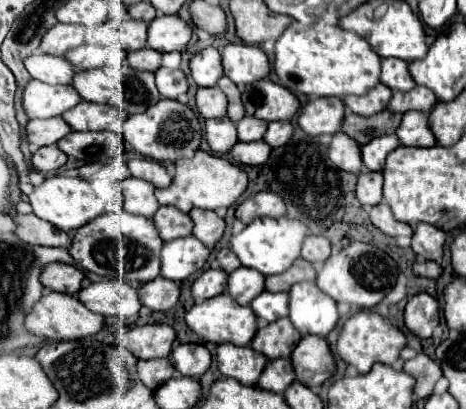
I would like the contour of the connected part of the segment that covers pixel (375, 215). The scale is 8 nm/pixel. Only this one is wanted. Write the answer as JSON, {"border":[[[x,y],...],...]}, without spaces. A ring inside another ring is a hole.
{"border":[[[381,201],[379,205],[371,207],[369,209],[369,217],[371,217],[371,223],[383,231],[385,235],[391,235],[391,237],[397,237],[397,235],[411,235],[413,229],[407,225],[407,223],[401,223],[401,221],[395,221],[393,219],[393,213],[389,209],[389,205],[385,201]]]}

